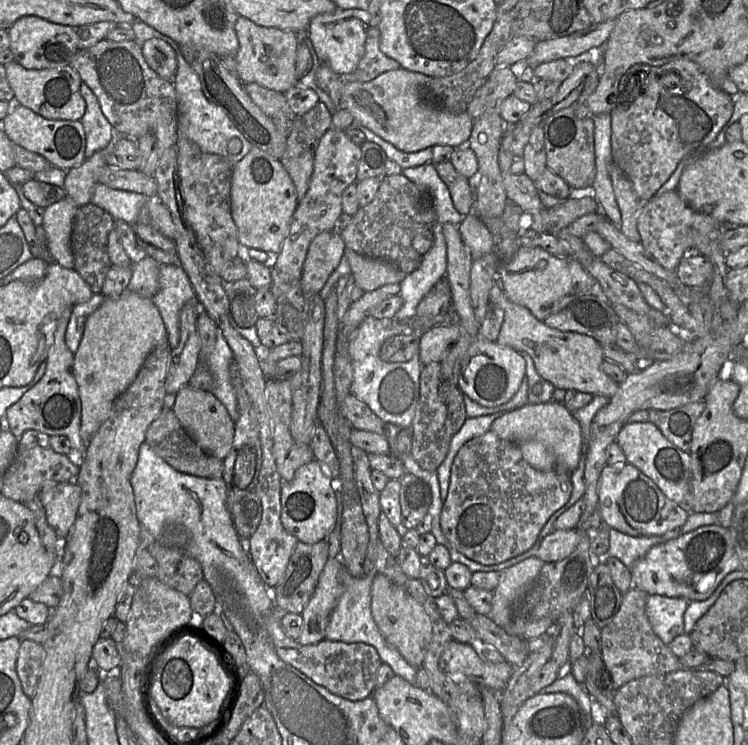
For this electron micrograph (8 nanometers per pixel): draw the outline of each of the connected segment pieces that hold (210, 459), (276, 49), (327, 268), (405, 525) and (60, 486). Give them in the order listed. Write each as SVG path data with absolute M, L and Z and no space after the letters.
M162 409L146 431L145 442L175 470L203 478L223 477L223 460L204 452L189 436L172 409Z
M239 16L235 23L239 49L235 54L237 77L244 83L257 83L268 89L285 93L299 83L296 73L297 36L295 31L262 27Z
M324 231L310 243L303 265L300 285L304 293L319 293L344 255L340 231Z
M412 473L400 479L401 530L416 528L432 502L429 484Z
M75 482L46 483L40 491L49 526L64 540L76 520L81 489Z

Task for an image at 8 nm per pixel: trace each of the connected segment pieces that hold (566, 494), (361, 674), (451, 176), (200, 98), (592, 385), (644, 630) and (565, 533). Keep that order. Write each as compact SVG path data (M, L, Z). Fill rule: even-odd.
M489 430L483 435L474 437L463 444L453 460L451 465L448 494L446 500L443 503L440 516L441 530L453 548L465 555L467 558L483 565L499 564L528 551L534 546L541 530L549 518L568 502L572 493L572 489L573 486L571 481L571 472L567 471L563 467L557 467L550 470L538 470L533 468L525 461L521 450L516 443L503 440L499 438L493 431Z
M274 608L264 620L266 633L278 655L313 682L342 698L358 701L372 695L376 688L376 673L382 661L377 650L366 643L345 643L323 639L317 644L302 645L287 636L280 622L280 611Z
M450 160L435 164L435 168L450 191L455 209L463 216L471 213L474 208L474 180L457 172Z
M134 21L132 23L132 29L135 33L134 41L139 46L142 47L142 44L151 38L157 38L167 42L176 52L177 69L172 84L177 96L177 123L181 126L182 132L195 142L202 152L223 156L233 166L242 160L252 149L253 145L237 129L224 109L210 103L204 96L200 79L191 66L185 61L180 52L178 43L141 21ZM232 138L238 138L242 144L241 151L234 155L229 154L227 149L228 142Z
M493 284L490 301L504 310L504 320L496 342L519 353L527 353L534 361L538 374L555 388L603 395L608 398L618 390L619 383L606 375L602 368L603 348L593 337L573 331L561 331L538 320L528 308L507 299L501 286Z
M631 587L622 595L620 608L613 620L601 630L601 653L614 690L631 680L684 669L677 657L653 631L646 614L648 593Z
M574 529L554 530L541 542L535 556L544 563L557 562L569 556L581 540L581 531Z

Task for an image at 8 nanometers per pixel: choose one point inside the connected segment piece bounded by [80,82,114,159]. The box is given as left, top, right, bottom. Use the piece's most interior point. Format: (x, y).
(98, 131)

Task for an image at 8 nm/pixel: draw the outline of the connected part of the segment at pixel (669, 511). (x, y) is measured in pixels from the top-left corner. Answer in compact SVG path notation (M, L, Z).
M606 465L601 472L598 490L599 510L604 526L630 536L659 536L681 528L689 512L670 500L654 481L634 465Z

